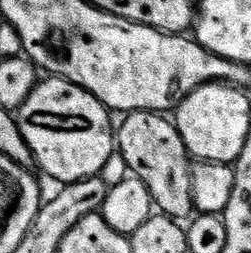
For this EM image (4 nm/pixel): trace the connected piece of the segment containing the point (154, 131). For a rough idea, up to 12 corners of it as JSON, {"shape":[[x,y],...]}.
{"shape":[[165,113],[121,119],[116,150],[157,213],[195,213],[192,159]]}

